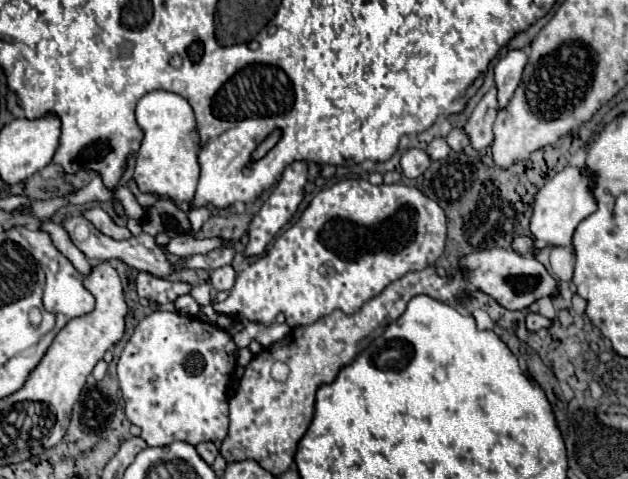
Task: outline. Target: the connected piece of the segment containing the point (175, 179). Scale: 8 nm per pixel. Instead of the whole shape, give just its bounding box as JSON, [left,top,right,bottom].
[135,92,199,202]

